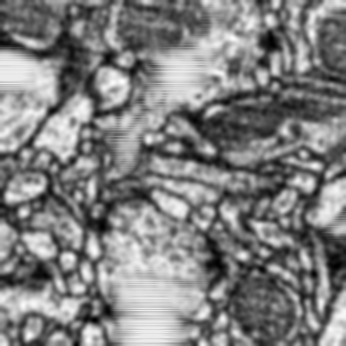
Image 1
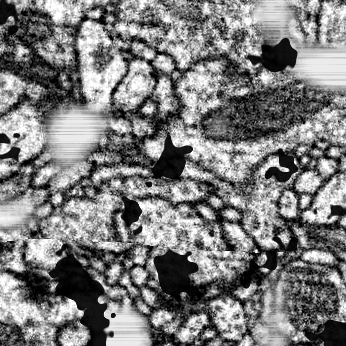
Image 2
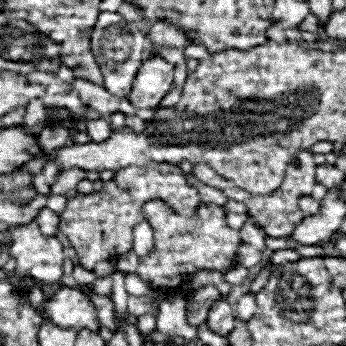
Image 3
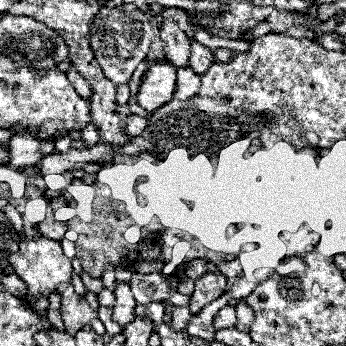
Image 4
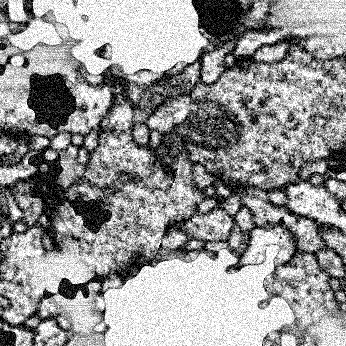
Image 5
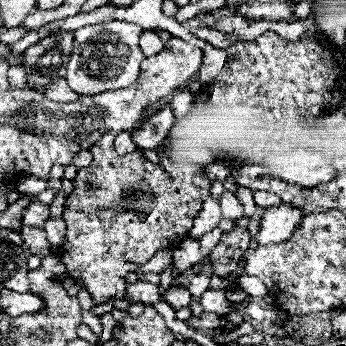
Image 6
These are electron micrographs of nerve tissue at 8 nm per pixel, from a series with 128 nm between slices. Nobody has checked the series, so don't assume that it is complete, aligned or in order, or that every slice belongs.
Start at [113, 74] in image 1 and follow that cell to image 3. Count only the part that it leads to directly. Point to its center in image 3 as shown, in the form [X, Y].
[153, 81]

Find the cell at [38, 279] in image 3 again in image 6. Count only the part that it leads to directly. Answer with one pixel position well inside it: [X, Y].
[13, 342]

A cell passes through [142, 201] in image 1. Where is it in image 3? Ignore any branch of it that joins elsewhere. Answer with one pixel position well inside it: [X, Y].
[183, 245]

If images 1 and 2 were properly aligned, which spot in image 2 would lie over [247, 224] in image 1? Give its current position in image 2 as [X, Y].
[264, 217]

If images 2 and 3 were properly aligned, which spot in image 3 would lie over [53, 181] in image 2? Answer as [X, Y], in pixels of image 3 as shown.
[65, 180]

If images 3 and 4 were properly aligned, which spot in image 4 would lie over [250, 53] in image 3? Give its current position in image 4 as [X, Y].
[250, 53]

